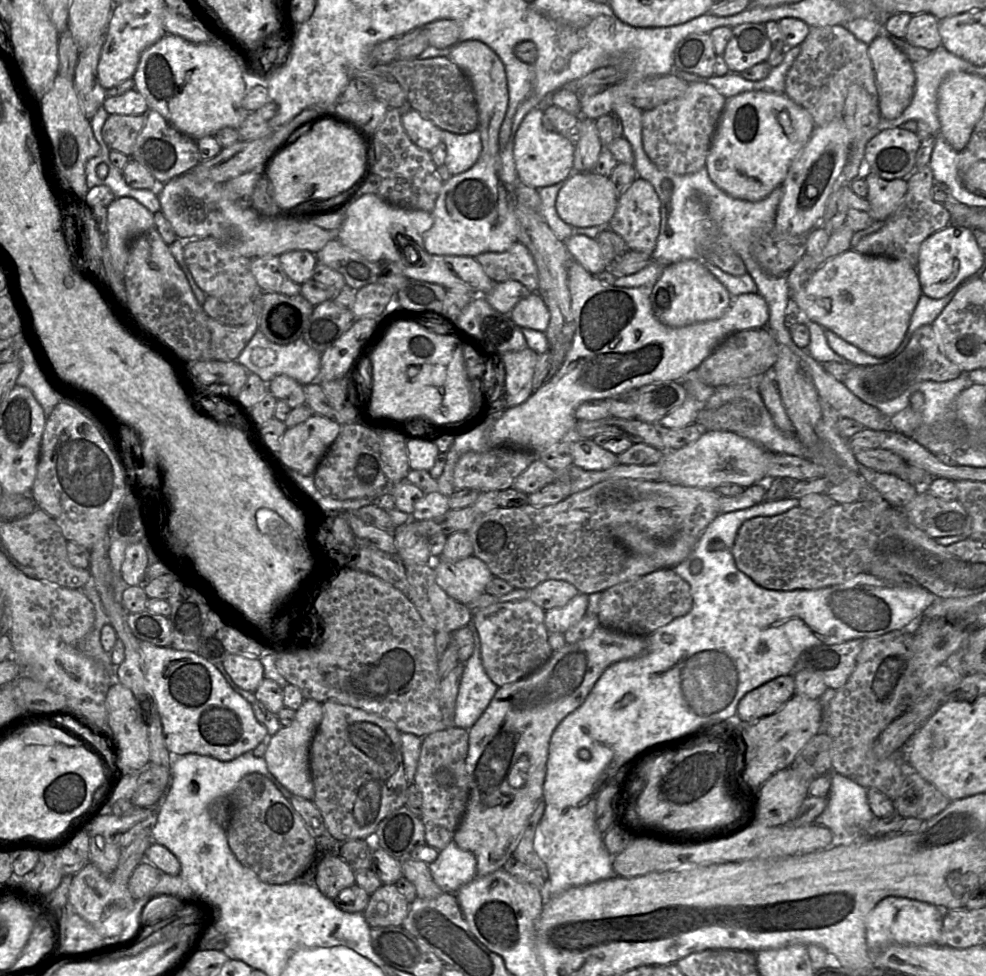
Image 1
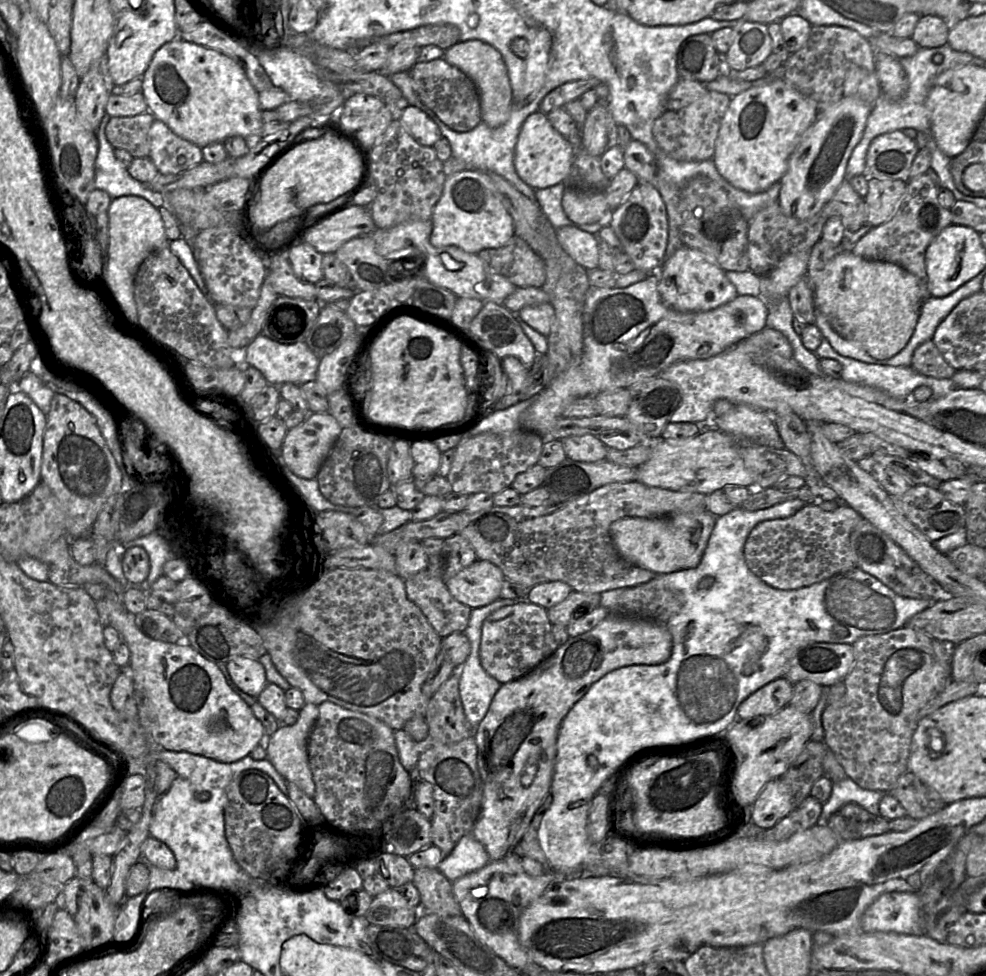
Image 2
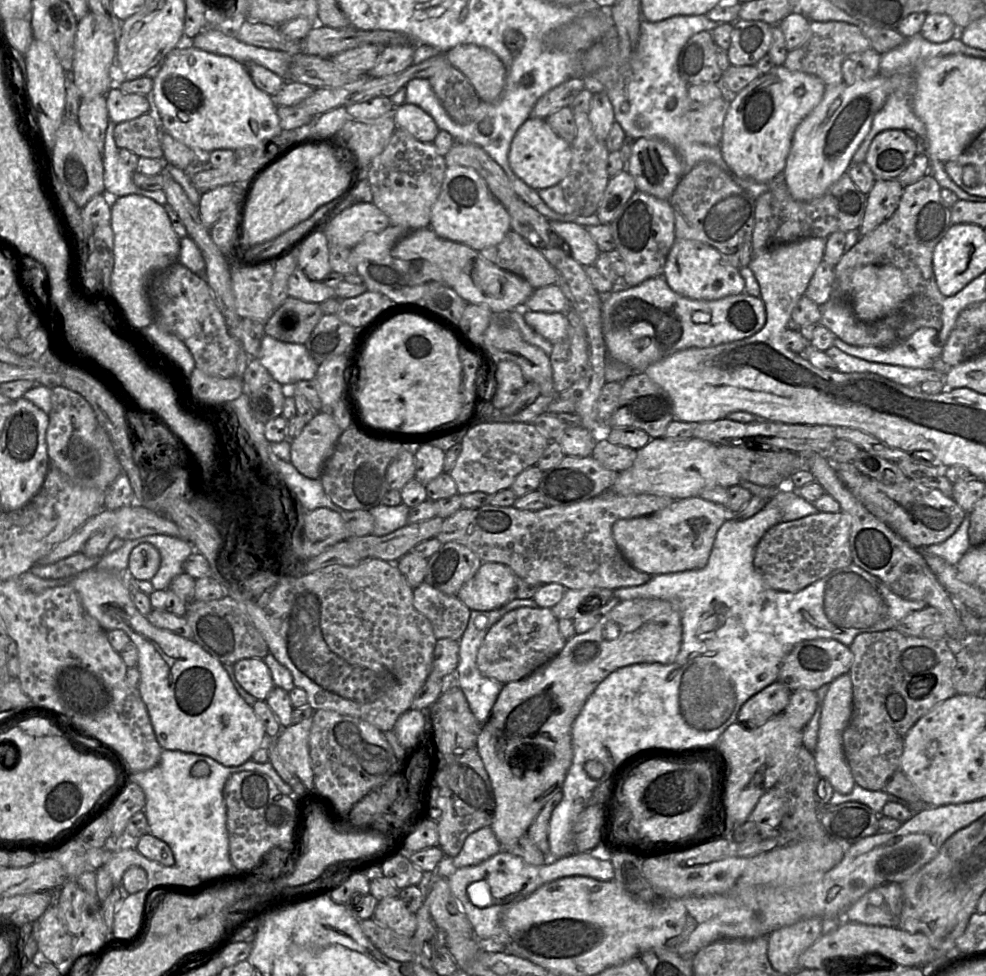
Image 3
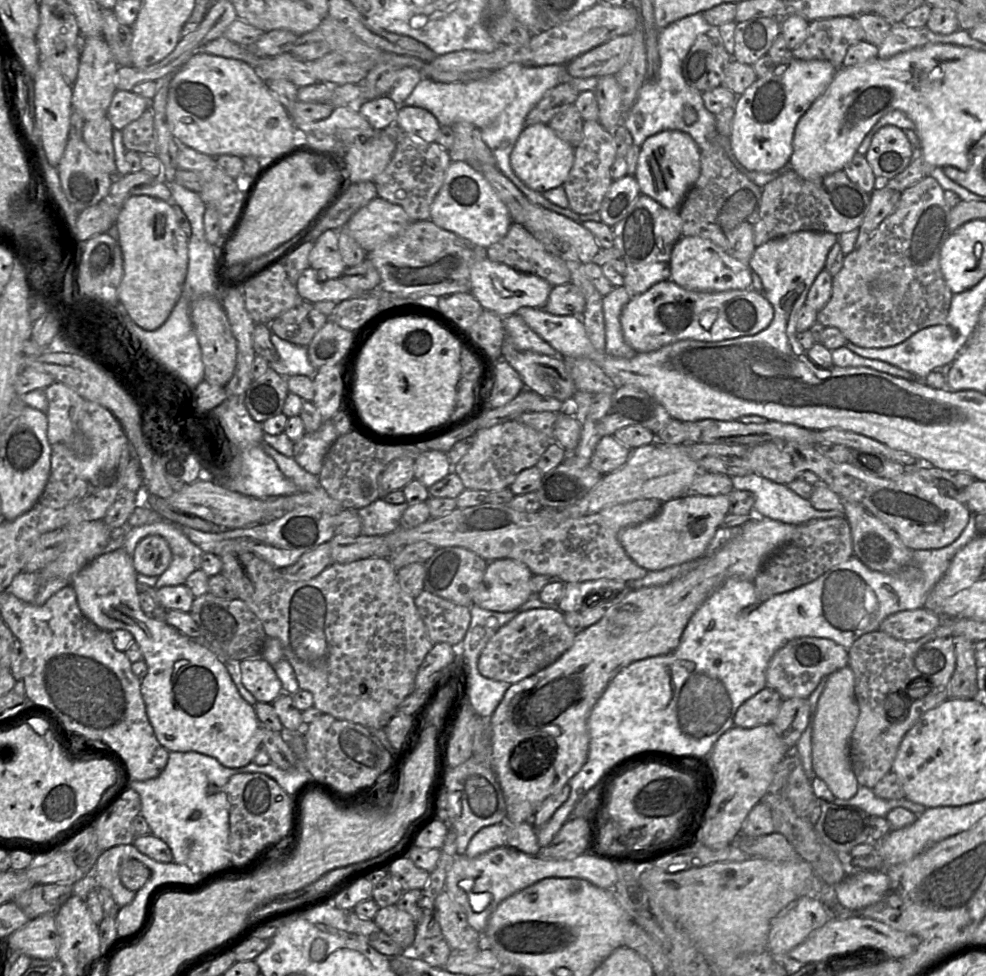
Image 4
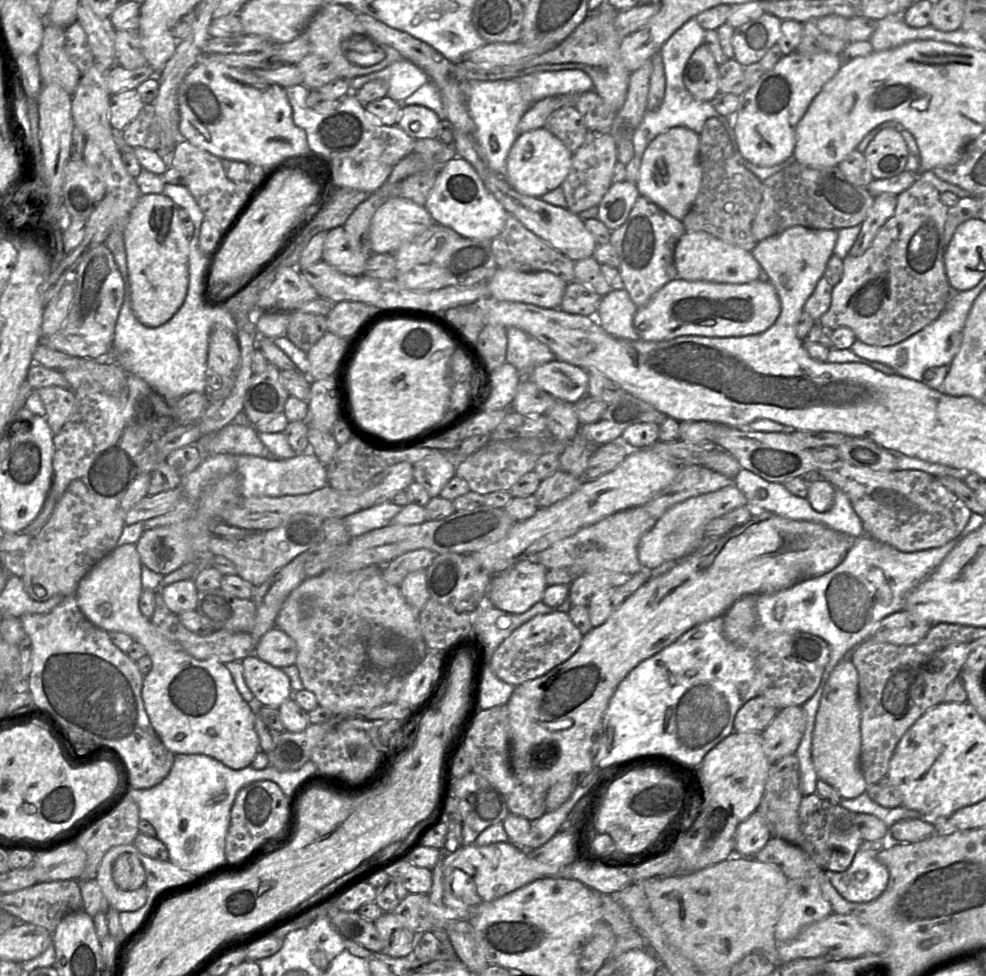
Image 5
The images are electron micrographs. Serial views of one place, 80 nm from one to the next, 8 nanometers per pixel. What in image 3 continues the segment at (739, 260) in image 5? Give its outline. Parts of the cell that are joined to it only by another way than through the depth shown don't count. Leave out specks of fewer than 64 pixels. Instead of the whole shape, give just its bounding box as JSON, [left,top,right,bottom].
[663,240,744,300]

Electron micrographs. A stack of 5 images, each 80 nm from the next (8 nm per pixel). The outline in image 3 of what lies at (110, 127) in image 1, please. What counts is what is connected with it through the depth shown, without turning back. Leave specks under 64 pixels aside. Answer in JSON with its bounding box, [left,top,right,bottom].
[114,113,162,159]

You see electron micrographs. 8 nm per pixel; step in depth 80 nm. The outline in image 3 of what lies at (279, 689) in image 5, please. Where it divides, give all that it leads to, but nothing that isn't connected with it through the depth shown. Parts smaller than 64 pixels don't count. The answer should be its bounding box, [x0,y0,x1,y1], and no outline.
[233,659,275,701]

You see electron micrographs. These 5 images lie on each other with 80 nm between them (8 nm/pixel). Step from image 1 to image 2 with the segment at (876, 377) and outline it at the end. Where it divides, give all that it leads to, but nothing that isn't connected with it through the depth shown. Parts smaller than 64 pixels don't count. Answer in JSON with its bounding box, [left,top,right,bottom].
[910,339,956,379]

